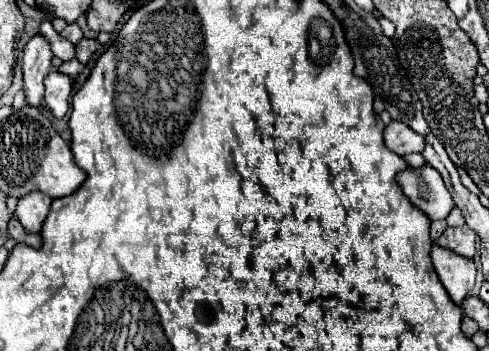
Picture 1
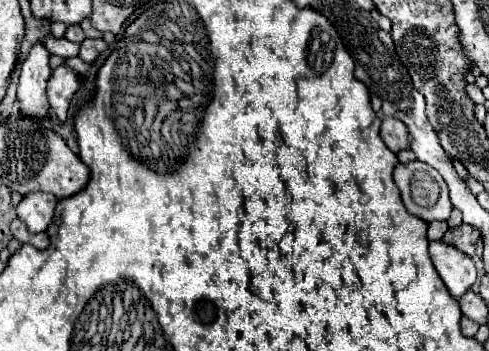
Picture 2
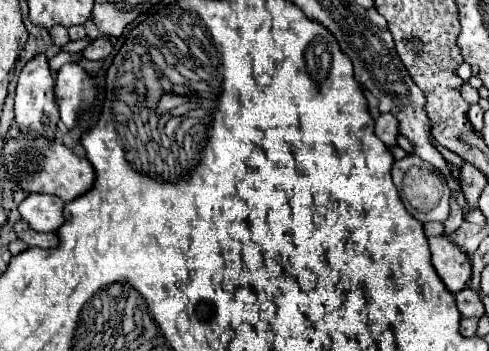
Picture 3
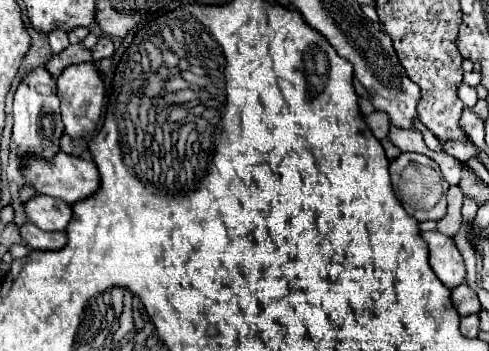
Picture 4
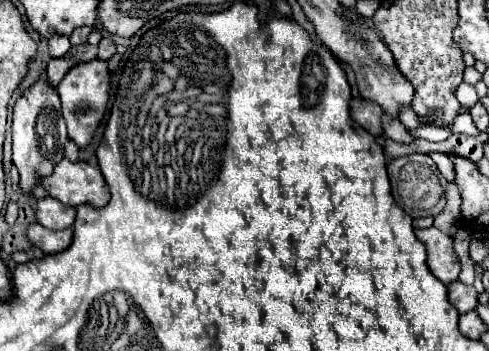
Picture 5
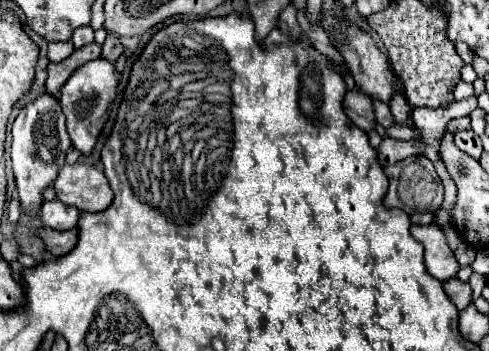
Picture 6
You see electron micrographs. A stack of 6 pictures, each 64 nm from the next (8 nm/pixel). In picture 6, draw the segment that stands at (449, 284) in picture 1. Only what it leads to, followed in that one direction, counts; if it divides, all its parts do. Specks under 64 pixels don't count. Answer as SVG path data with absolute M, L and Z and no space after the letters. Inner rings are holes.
M412 224L410 234L424 246L424 264L430 276L444 282L458 274L458 262L454 258L454 252L448 248L446 236L436 224Z

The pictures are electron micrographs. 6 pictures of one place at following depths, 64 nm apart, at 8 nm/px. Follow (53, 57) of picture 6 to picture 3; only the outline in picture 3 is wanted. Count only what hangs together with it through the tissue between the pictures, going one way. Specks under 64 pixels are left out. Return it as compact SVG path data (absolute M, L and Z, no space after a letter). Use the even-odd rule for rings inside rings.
M54 26L54 28L50 28L50 38L52 38L52 42L54 42L58 48L62 48L62 46L66 46L66 44L70 42L68 32L66 32L64 26Z

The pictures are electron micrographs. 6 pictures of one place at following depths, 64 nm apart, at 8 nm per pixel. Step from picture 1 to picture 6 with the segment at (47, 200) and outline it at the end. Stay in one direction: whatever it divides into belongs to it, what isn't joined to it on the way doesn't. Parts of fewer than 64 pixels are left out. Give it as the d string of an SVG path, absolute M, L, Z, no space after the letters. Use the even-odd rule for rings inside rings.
M52 200L52 202L44 202L40 218L48 228L72 230L80 220L80 212L60 200Z

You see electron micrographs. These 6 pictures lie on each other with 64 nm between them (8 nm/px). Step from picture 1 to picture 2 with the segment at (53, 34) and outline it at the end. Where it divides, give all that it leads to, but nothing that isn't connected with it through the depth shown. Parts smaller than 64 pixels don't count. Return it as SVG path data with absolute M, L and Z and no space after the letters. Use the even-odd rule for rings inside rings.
M48 36L48 38L46 38L46 50L48 50L50 54L58 54L58 56L62 56L62 58L70 58L70 56L78 56L80 44L74 44L74 42L66 40L66 38L56 40L54 36Z

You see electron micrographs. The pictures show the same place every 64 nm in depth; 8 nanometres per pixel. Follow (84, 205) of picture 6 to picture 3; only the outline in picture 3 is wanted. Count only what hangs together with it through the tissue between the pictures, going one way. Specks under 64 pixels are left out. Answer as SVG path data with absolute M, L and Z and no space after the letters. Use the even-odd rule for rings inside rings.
M14 136L6 140L4 146L4 160L8 174L12 180L18 184L18 188L26 192L46 192L62 198L64 202L70 202L82 194L86 194L92 184L94 184L94 168L86 158L78 158L72 150L68 150L64 144L54 140L48 144L44 136L34 138L34 136Z

